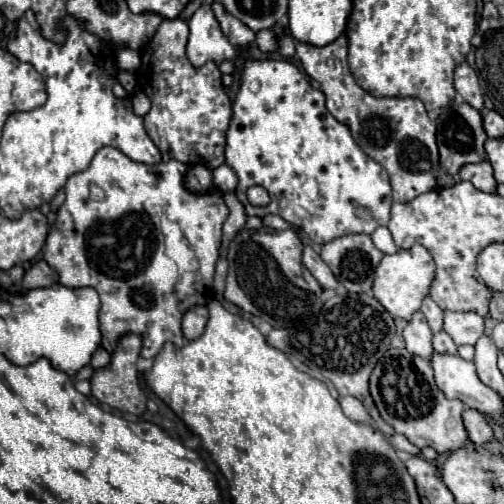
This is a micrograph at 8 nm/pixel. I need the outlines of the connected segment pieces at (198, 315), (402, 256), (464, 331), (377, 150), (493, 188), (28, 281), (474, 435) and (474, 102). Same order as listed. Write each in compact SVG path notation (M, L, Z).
M197 305L197 307L191 307L185 317L183 317L183 335L191 341L195 337L199 337L207 325L207 319L209 319L209 311L205 305Z
M415 245L409 251L397 251L395 255L385 255L379 267L375 269L373 295L375 299L393 315L403 321L411 321L411 315L421 309L423 299L429 295L431 281L435 277L435 261L421 245Z
M445 313L445 331L451 335L455 345L475 345L483 329L483 317L477 313Z
M341 35L333 43L325 47L313 47L307 43L297 43L297 55L303 63L305 73L315 79L321 85L321 91L327 97L327 111L343 125L349 127L355 143L379 165L385 167L391 179L391 189L393 189L393 201L397 203L409 203L417 195L423 195L431 189L437 187L435 177L439 171L439 151L437 151L437 141L435 141L435 121L429 119L423 103L417 97L383 97L377 99L371 93L363 91L355 79L351 77L349 65L347 65L347 39Z
M481 161L479 165L465 165L459 175L461 179L471 181L479 191L497 193L497 181L493 177L493 167L489 161Z
M37 261L23 277L23 287L25 289L39 289L39 287L51 287L59 281L59 275L45 263Z
M475 409L463 411L463 425L475 447L481 447L485 441L493 439L493 431L487 417L483 417L481 413L475 413Z
M463 63L463 65L459 65L455 69L453 85L455 85L455 91L463 97L465 103L469 103L477 111L483 111L483 95L481 95L479 79L477 79L475 71L467 63Z

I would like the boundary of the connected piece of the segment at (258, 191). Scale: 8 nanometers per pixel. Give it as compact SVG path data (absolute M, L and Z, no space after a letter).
M249 187L247 189L247 199L251 205L255 207L265 207L271 199L269 199L269 193L263 189L263 187Z

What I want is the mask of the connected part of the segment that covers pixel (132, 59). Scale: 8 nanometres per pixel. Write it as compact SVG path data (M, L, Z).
M121 49L117 53L117 67L123 71L131 71L131 63L139 63L139 53L133 49Z

